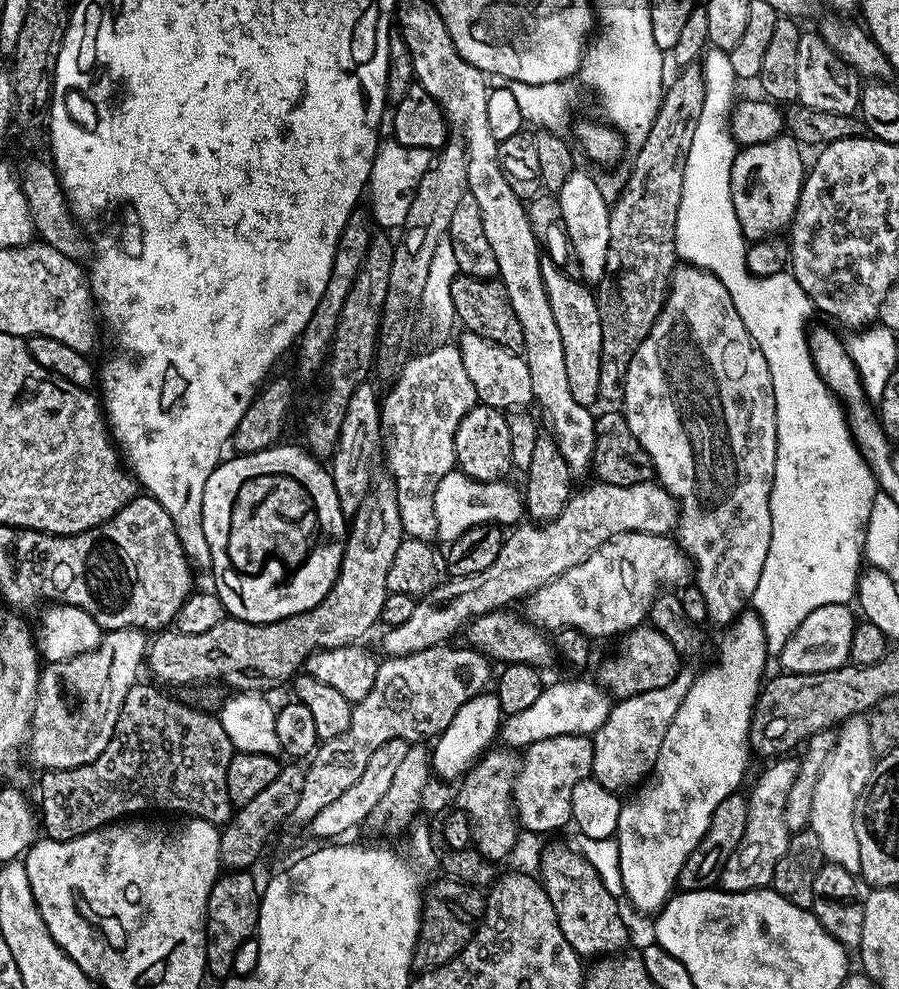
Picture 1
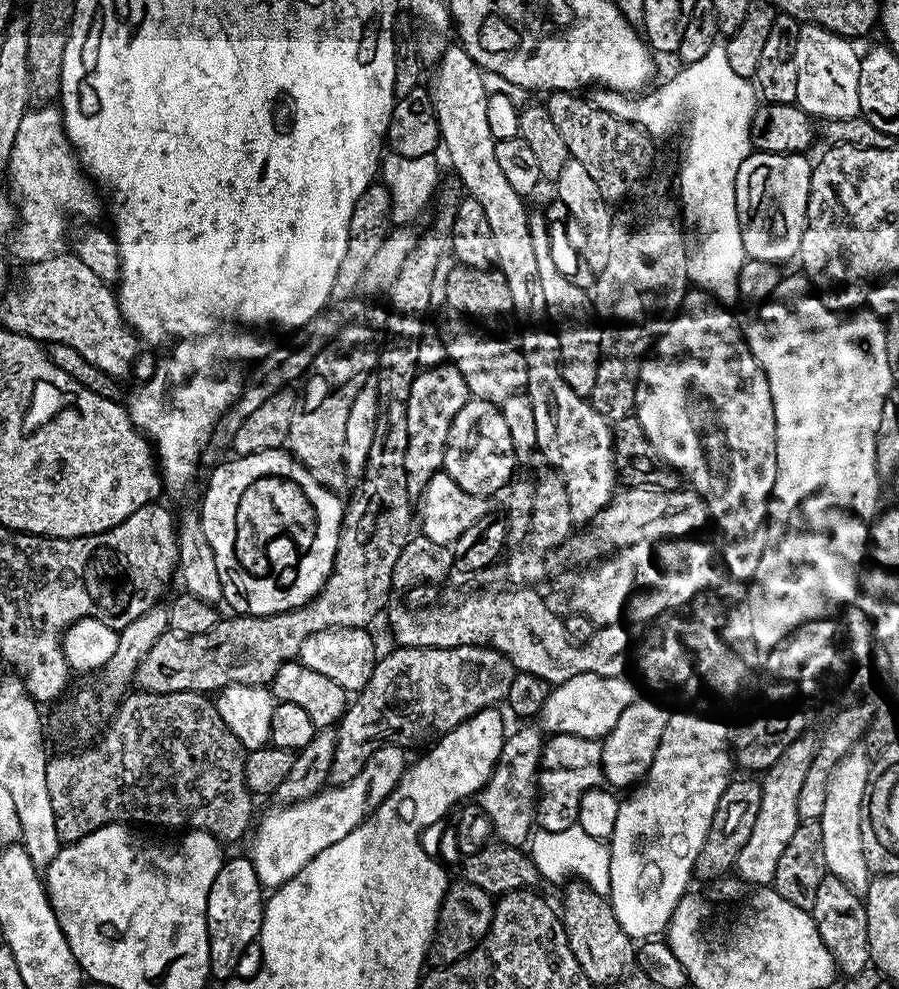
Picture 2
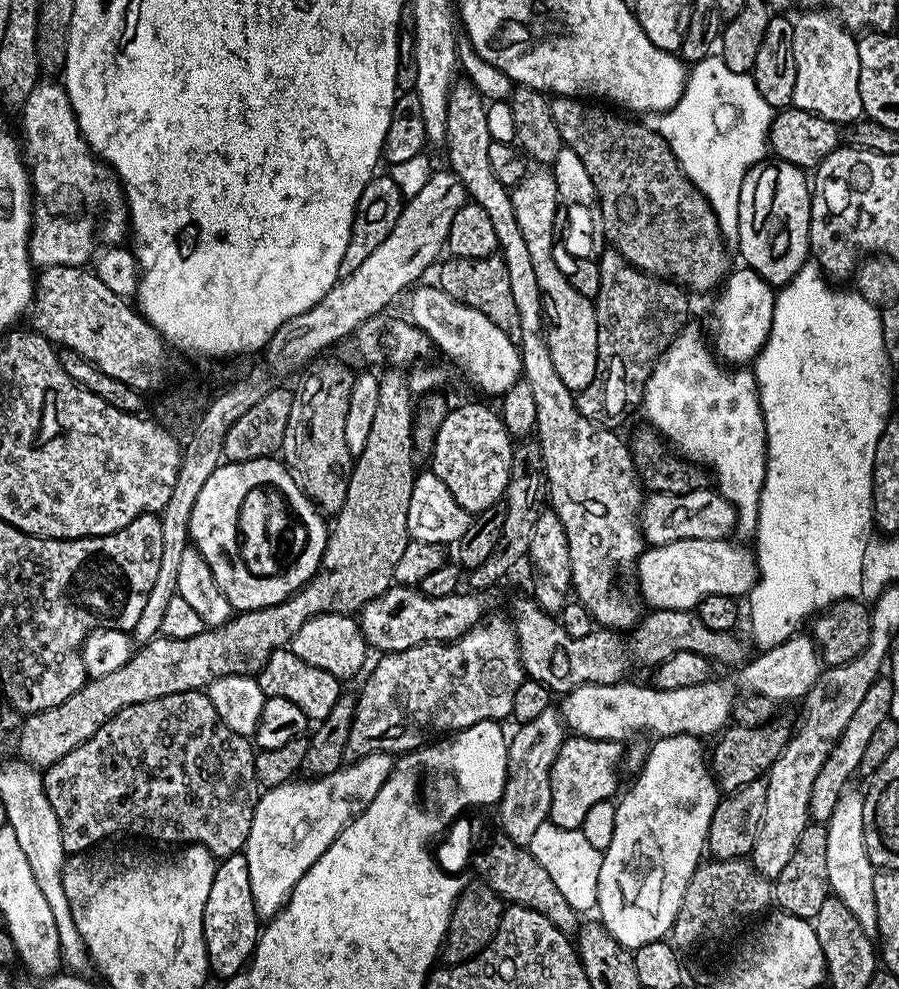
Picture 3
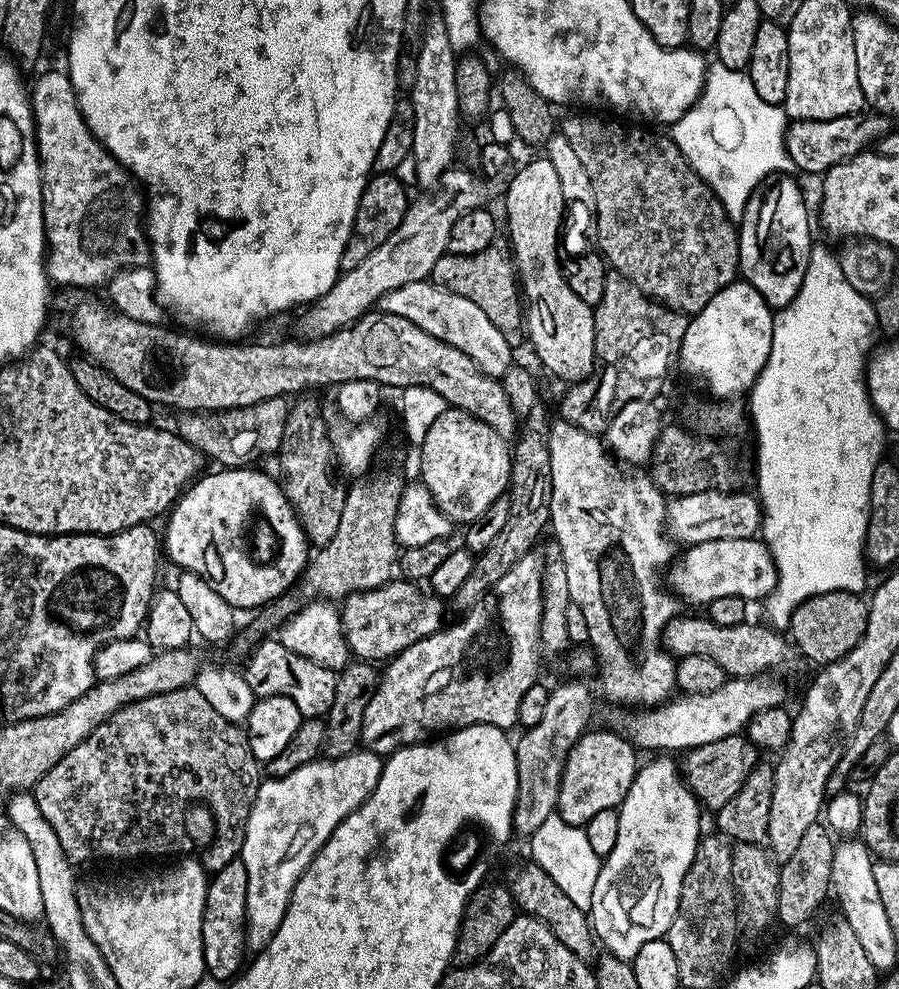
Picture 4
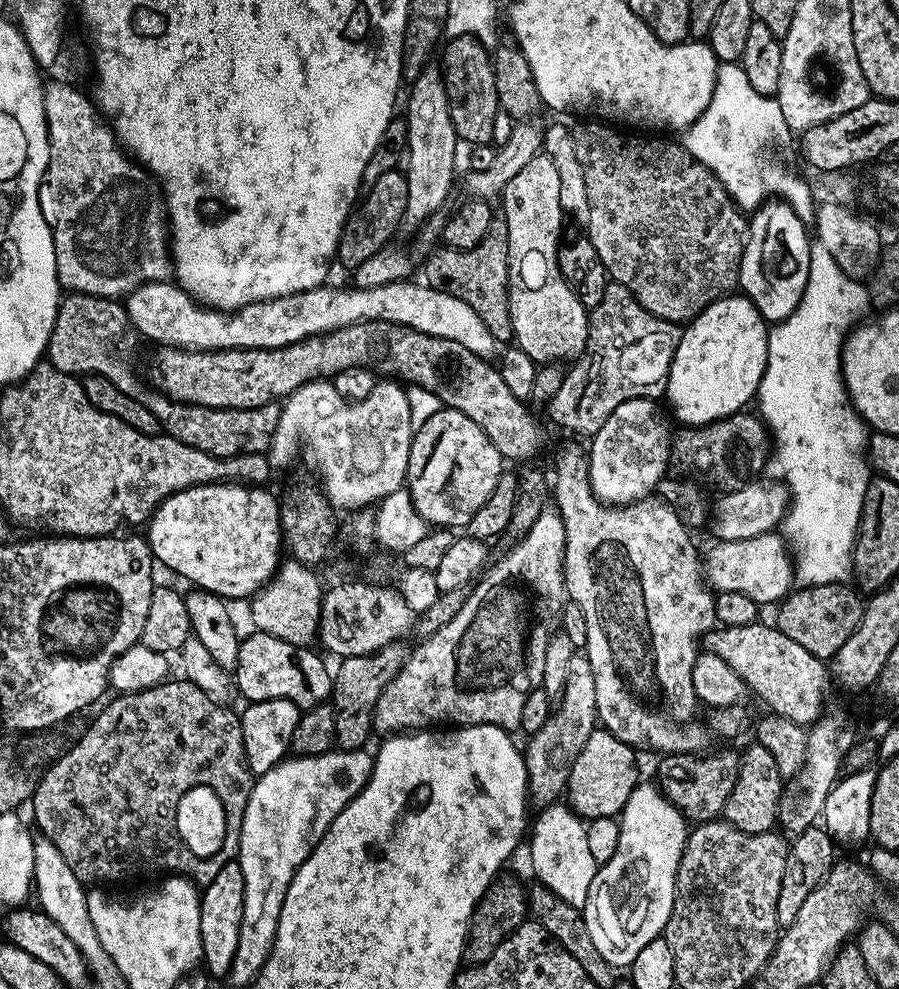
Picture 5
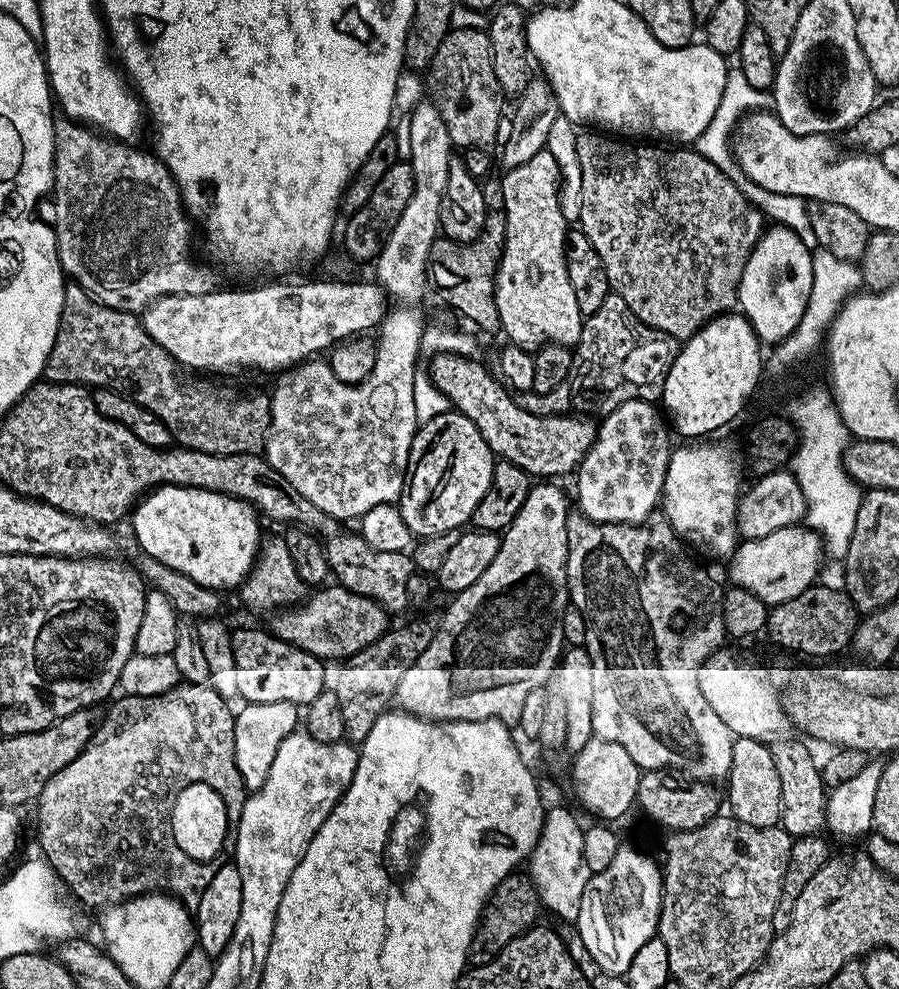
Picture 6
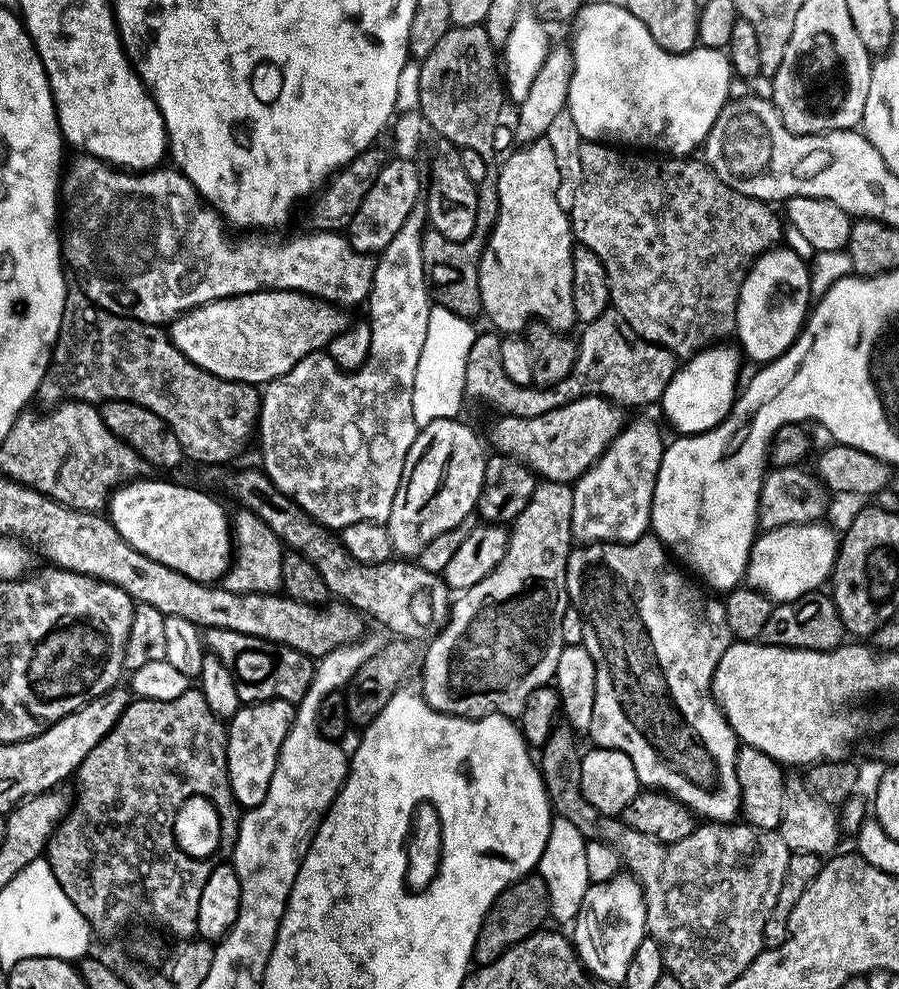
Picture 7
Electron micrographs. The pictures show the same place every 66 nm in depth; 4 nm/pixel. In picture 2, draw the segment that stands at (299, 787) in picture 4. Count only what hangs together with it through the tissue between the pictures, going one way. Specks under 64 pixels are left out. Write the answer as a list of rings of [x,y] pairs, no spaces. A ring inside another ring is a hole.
[[[384,744],[374,750],[366,766],[362,766],[350,782],[325,787],[309,800],[277,807],[277,812],[270,813],[261,824],[259,821],[254,828],[256,837],[252,840],[250,859],[261,885],[268,890],[281,888],[287,880],[294,878],[294,874],[298,874],[298,870],[302,870],[302,866],[306,866],[306,862],[322,854],[326,846],[342,842],[350,830],[370,816],[403,778],[406,767],[404,752],[405,749],[399,744]]]

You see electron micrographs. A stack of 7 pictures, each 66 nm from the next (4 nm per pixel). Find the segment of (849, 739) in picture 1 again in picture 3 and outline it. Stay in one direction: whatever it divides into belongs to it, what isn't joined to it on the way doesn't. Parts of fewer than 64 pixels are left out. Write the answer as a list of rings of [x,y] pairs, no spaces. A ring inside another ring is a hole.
[[[845,790],[838,798],[838,806],[834,806],[834,814],[828,819],[826,825],[826,874],[831,895],[836,896],[846,907],[850,914],[862,922],[862,930],[870,934],[876,932],[878,922],[878,906],[874,906],[874,878],[870,858],[866,854],[866,838],[864,837],[864,823],[862,810],[864,809],[864,792]]]

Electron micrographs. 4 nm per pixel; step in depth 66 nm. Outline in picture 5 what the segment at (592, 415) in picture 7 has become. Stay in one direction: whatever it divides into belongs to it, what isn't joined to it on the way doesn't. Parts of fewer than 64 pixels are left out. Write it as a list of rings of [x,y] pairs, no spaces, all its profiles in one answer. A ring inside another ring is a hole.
[[[366,320],[358,324],[351,324],[345,328],[340,328],[337,332],[330,332],[323,336],[311,336],[309,340],[303,340],[298,344],[291,344],[285,348],[223,348],[217,352],[194,352],[190,348],[169,348],[165,347],[164,352],[156,360],[156,369],[152,372],[151,383],[155,385],[159,391],[163,392],[165,396],[169,396],[178,404],[185,406],[195,406],[198,408],[257,408],[263,404],[271,404],[273,402],[283,401],[285,396],[288,396],[294,390],[298,390],[298,386],[302,386],[311,380],[323,380],[325,378],[334,378],[342,370],[350,370],[351,368],[371,368],[380,374],[387,374],[392,378],[399,378],[401,381],[407,382],[409,385],[425,388],[435,394],[445,408],[453,408],[460,410],[466,414],[471,421],[476,422],[482,428],[490,442],[494,444],[501,452],[505,461],[511,460],[528,460],[524,462],[532,462],[536,455],[540,452],[540,447],[544,444],[544,432],[540,429],[540,424],[534,417],[528,413],[529,405],[525,401],[514,398],[514,394],[510,394],[506,382],[502,382],[502,374],[499,367],[493,366],[492,368],[485,357],[474,354],[470,350],[466,350],[466,346],[462,346],[453,340],[447,340],[441,336],[431,336],[425,332],[419,332],[413,328],[406,328],[403,324],[391,324],[390,322],[382,322],[381,320]]]

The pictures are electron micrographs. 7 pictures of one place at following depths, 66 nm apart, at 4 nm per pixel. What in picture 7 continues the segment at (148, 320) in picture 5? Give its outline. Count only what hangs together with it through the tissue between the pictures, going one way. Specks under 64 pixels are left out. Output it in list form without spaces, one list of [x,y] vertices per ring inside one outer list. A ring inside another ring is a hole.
[[[247,292],[225,300],[211,300],[208,304],[183,312],[171,321],[167,334],[173,346],[182,350],[182,354],[186,354],[186,358],[190,358],[194,366],[202,366],[202,370],[218,378],[263,386],[285,376],[298,361],[311,352],[327,349],[333,338],[350,323],[349,317],[344,317],[340,312],[343,311],[337,305],[302,292]]]

